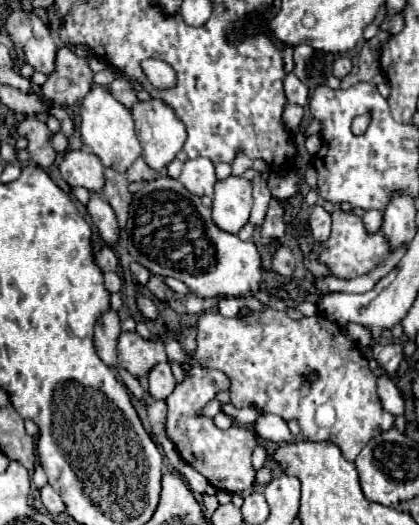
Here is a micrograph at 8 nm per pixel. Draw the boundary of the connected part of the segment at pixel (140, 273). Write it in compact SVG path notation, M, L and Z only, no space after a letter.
M137 262L131 264L131 274L133 274L135 282L139 282L139 284L147 284L149 278L151 278L151 272L145 266L139 266Z

